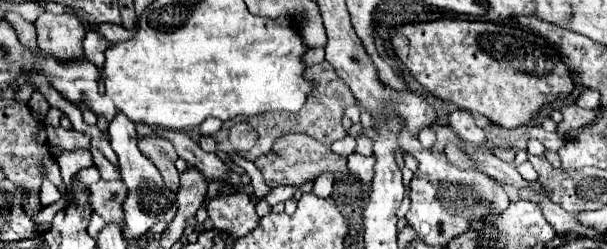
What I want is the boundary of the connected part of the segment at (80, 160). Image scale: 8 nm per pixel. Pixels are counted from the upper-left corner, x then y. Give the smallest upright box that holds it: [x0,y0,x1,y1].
[58,148,94,199]

